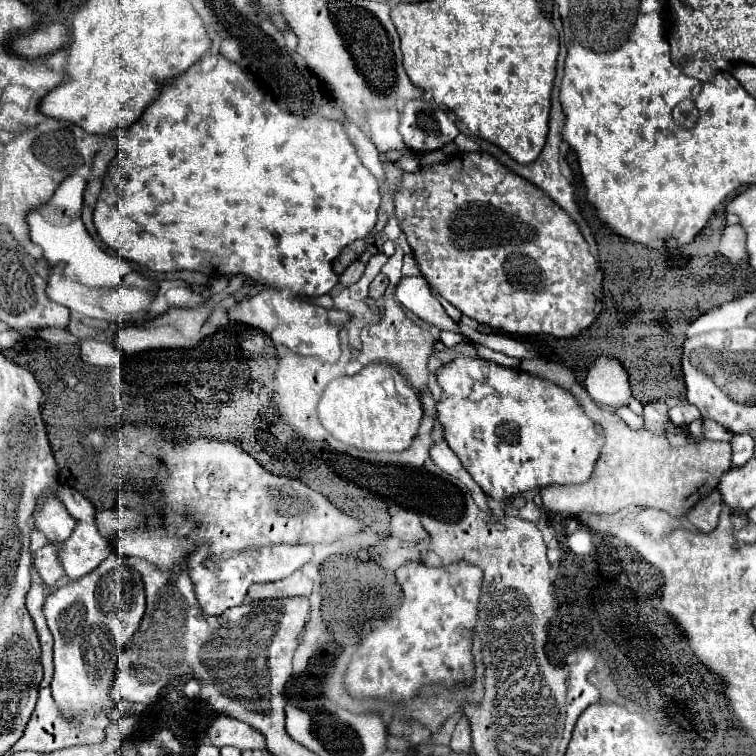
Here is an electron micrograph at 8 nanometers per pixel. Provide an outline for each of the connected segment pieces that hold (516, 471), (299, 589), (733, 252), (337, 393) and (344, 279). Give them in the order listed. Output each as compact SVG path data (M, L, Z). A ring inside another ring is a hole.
M456 356L452 362L444 364L438 372L436 372L436 380L442 388L442 396L440 400L436 402L436 418L438 422L442 424L444 428L444 440L446 444L452 448L452 452L460 458L464 470L474 478L474 482L484 490L486 496L494 498L494 500L510 500L522 492L530 492L530 490L542 490L546 486L552 486L552 484L562 484L562 486L568 486L568 484L582 484L590 478L590 474L594 472L594 466L598 462L598 454L602 452L602 442L604 442L604 436L598 434L596 430L596 424L584 414L584 408L578 404L578 400L564 388L560 388L558 384L554 382L546 382L538 376L532 376L520 368L504 368L492 360L486 360L486 358L470 358L470 356ZM468 372L482 372L482 382L480 380L472 380Z
M300 570L290 574L284 580L278 582L264 582L264 584L254 584L248 590L248 596L254 600L262 598L290 598L290 596L310 596L312 592L312 580L306 578Z
M726 226L720 240L720 254L728 258L730 262L740 262L746 258L746 248L744 248L746 234L744 230L736 226Z
M370 364L370 366L364 366L354 376L342 376L330 382L330 386L326 386L320 398L318 416L322 426L336 440L352 448L366 450L366 452L400 452L412 444L418 432L420 420L422 420L422 404L416 392L408 386L404 376L396 368ZM388 378L394 380L398 398L390 398L384 392L382 382Z
M356 260L356 262L352 262L352 264L346 268L346 272L340 274L340 284L342 284L342 286L350 286L350 284L358 282L362 274L364 274L364 262Z

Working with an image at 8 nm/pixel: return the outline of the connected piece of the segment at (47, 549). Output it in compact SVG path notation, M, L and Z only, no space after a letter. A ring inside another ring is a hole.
M44 546L42 550L34 552L34 568L40 576L40 580L44 582L44 586L52 588L56 586L56 582L64 576L64 570L60 566L60 562L56 560L56 546Z

